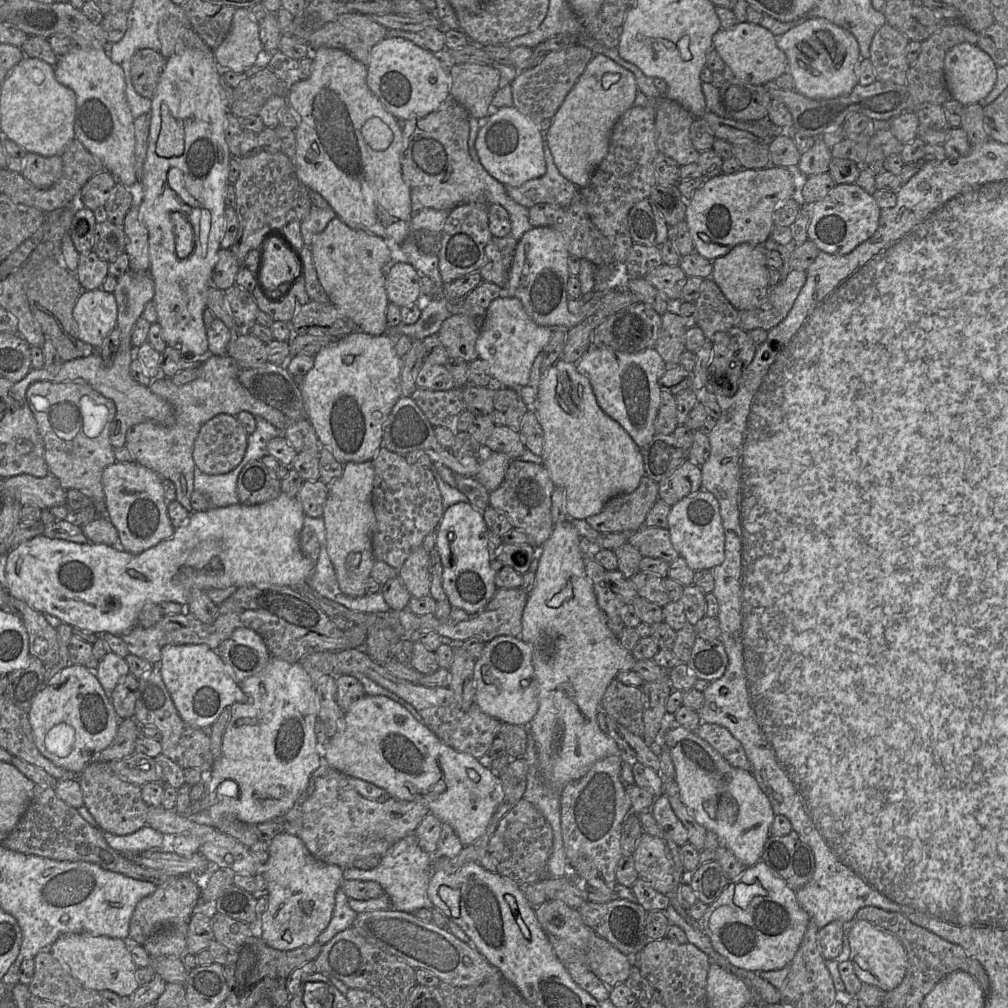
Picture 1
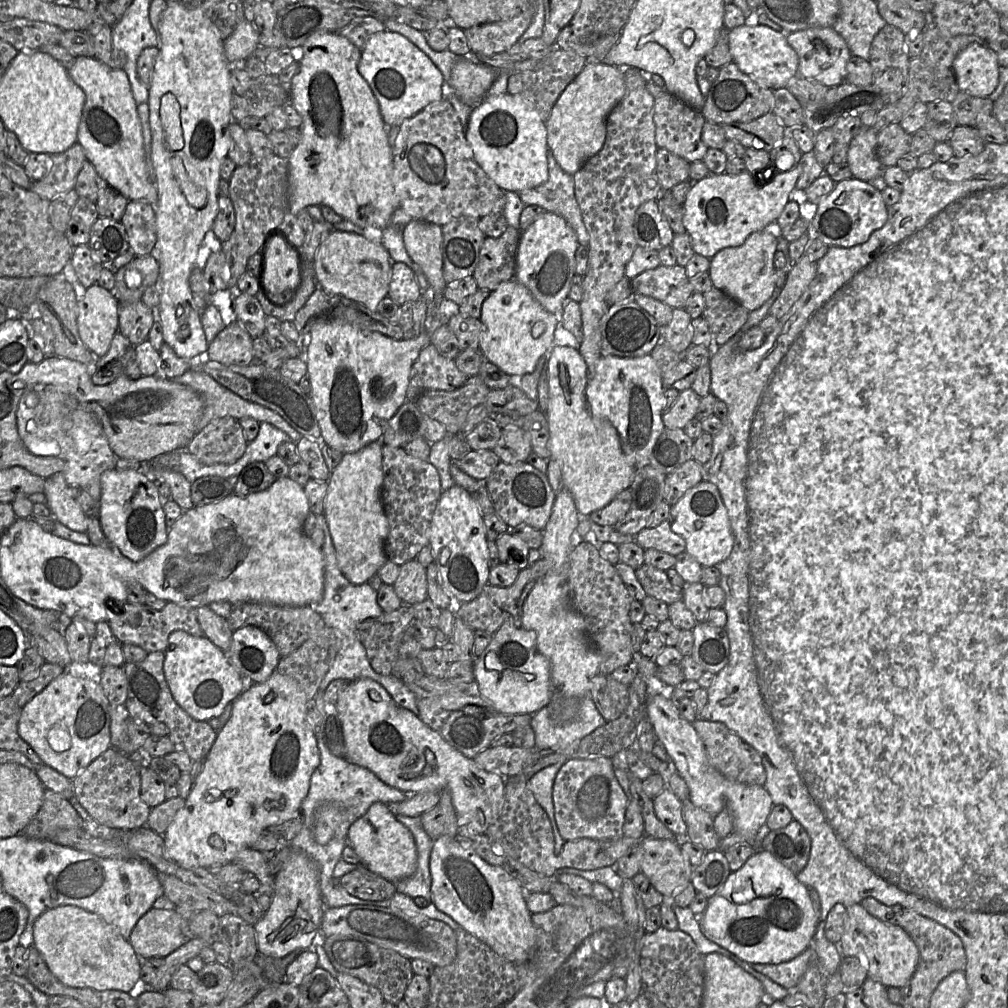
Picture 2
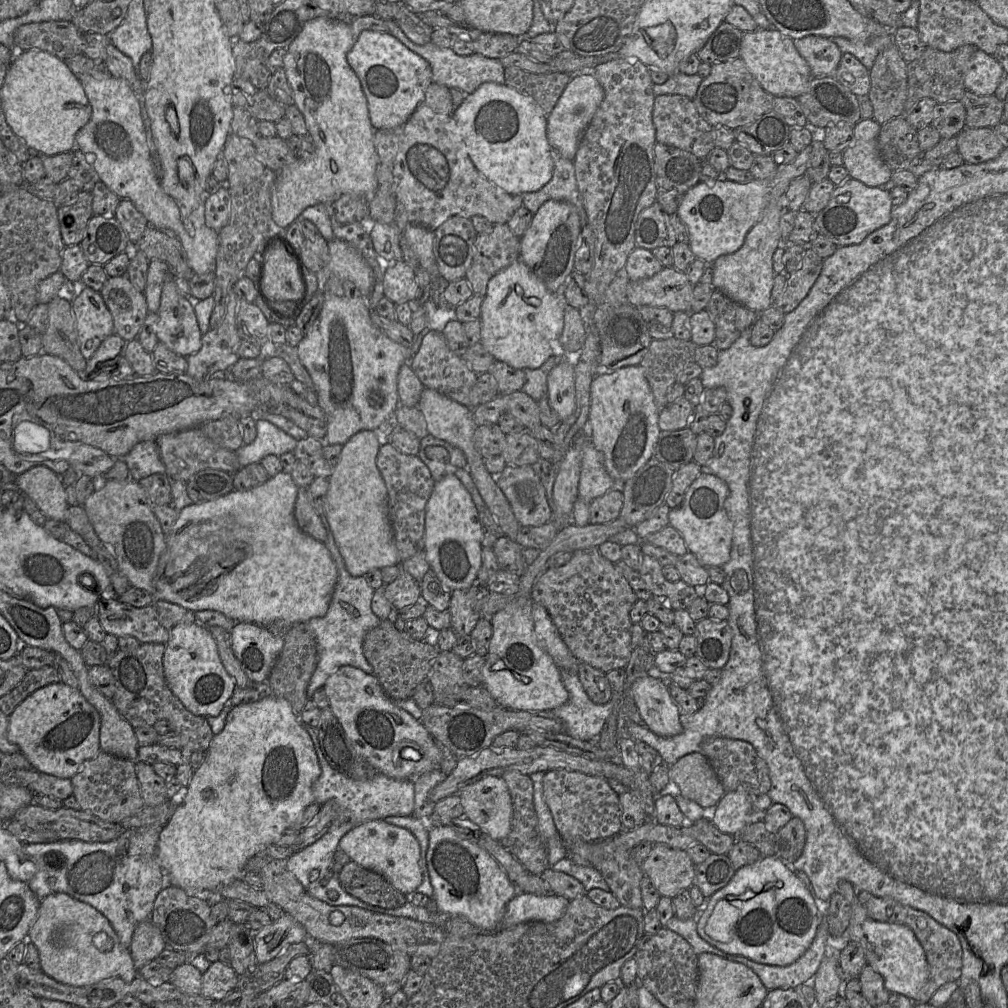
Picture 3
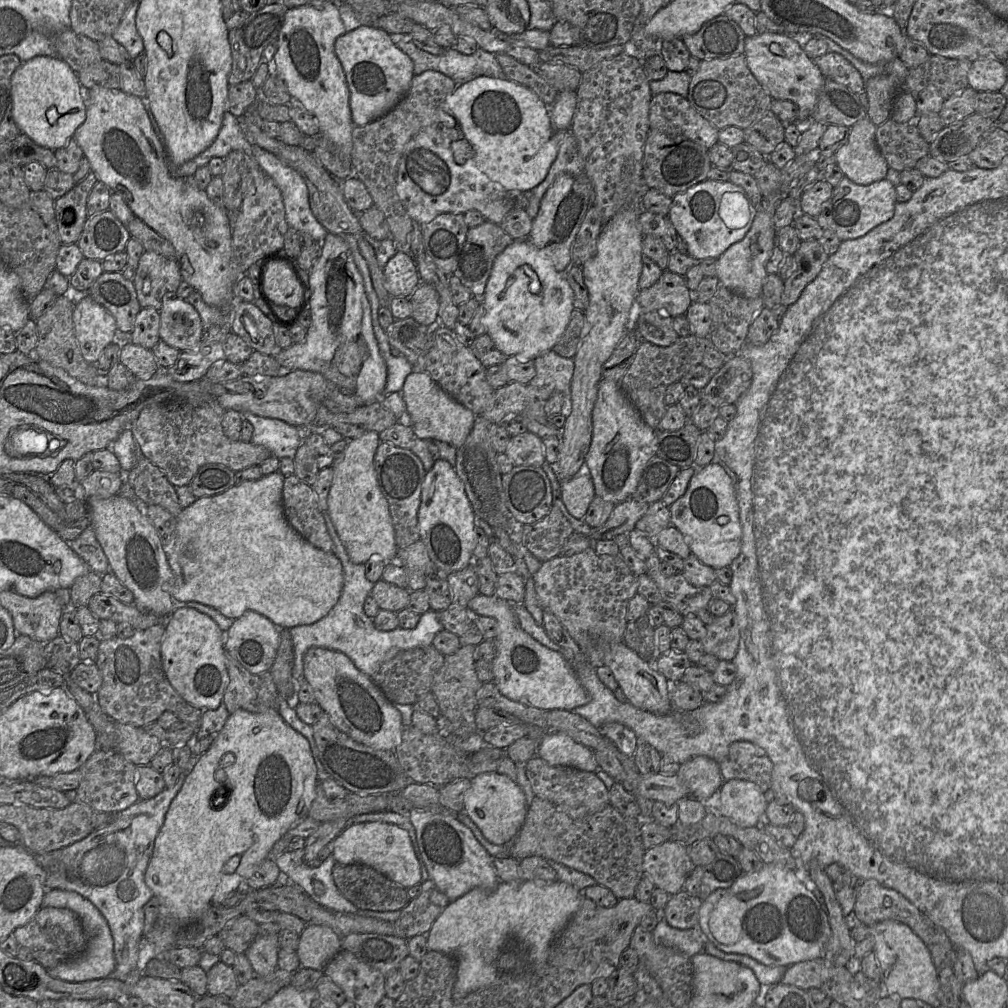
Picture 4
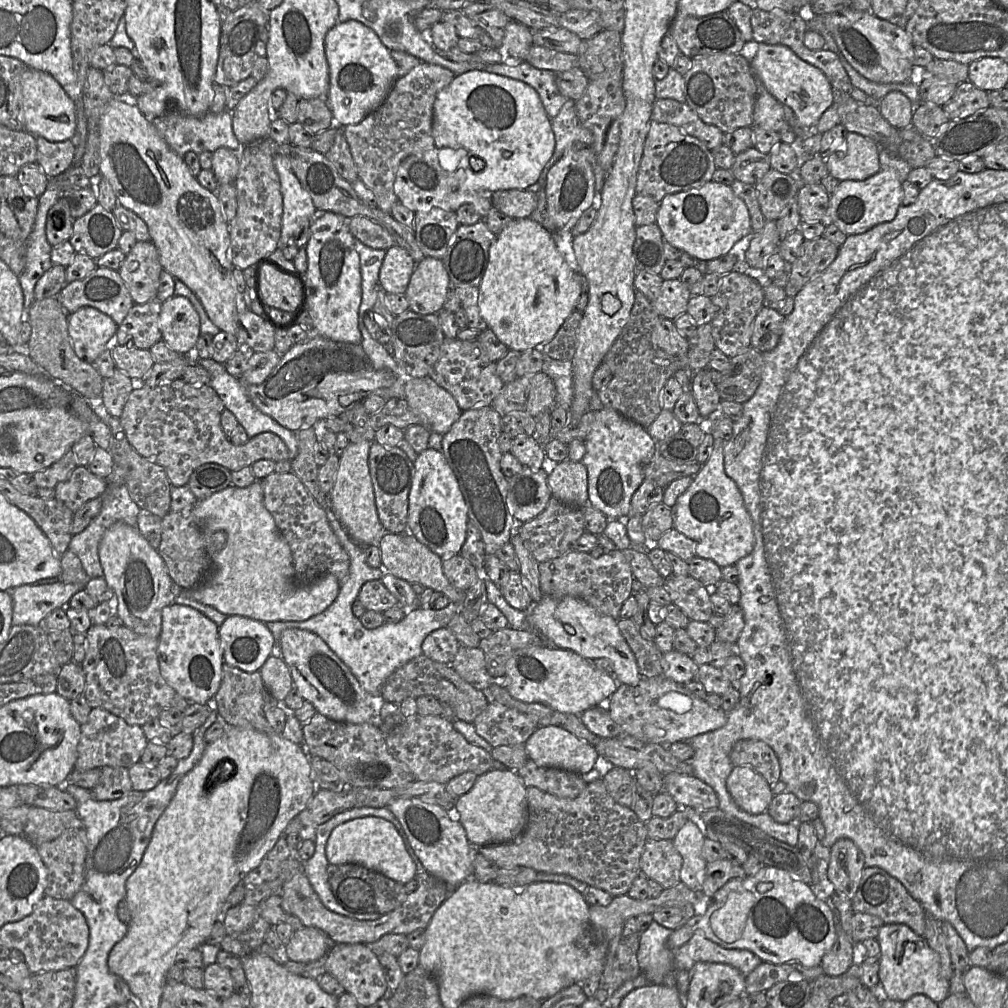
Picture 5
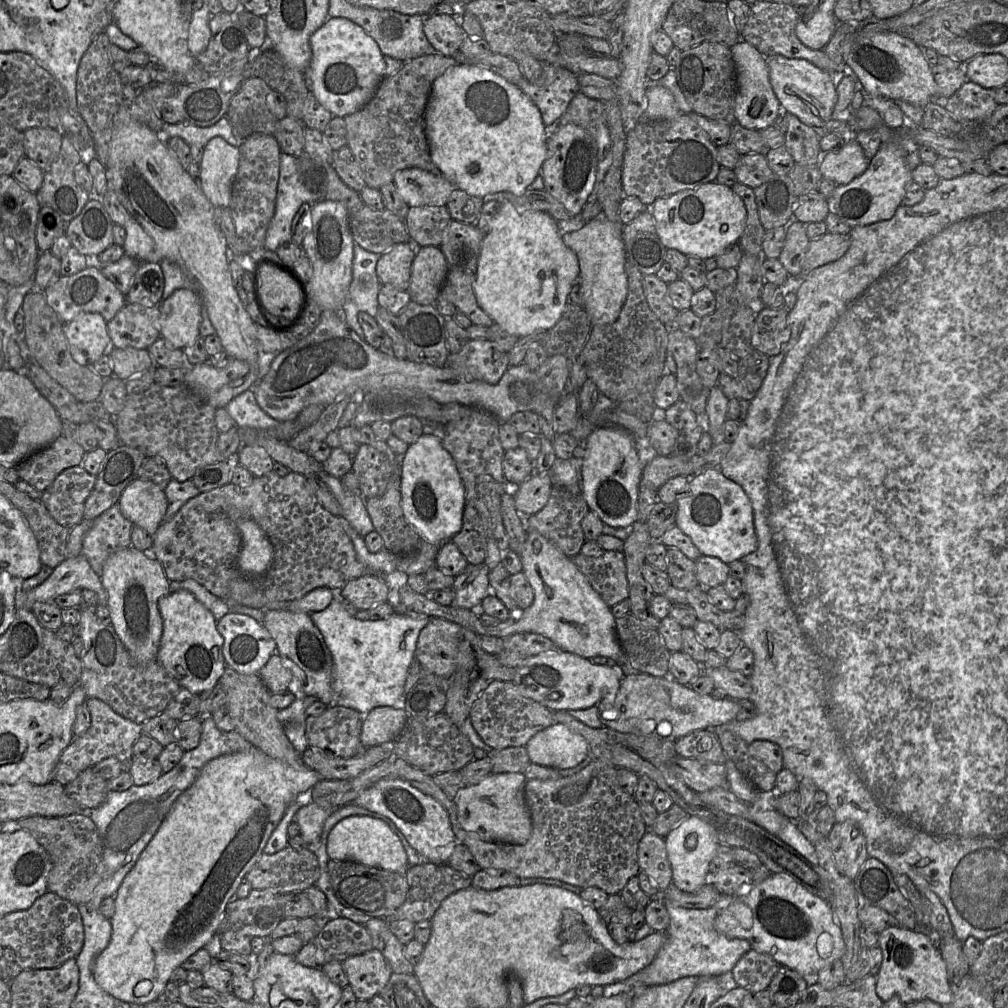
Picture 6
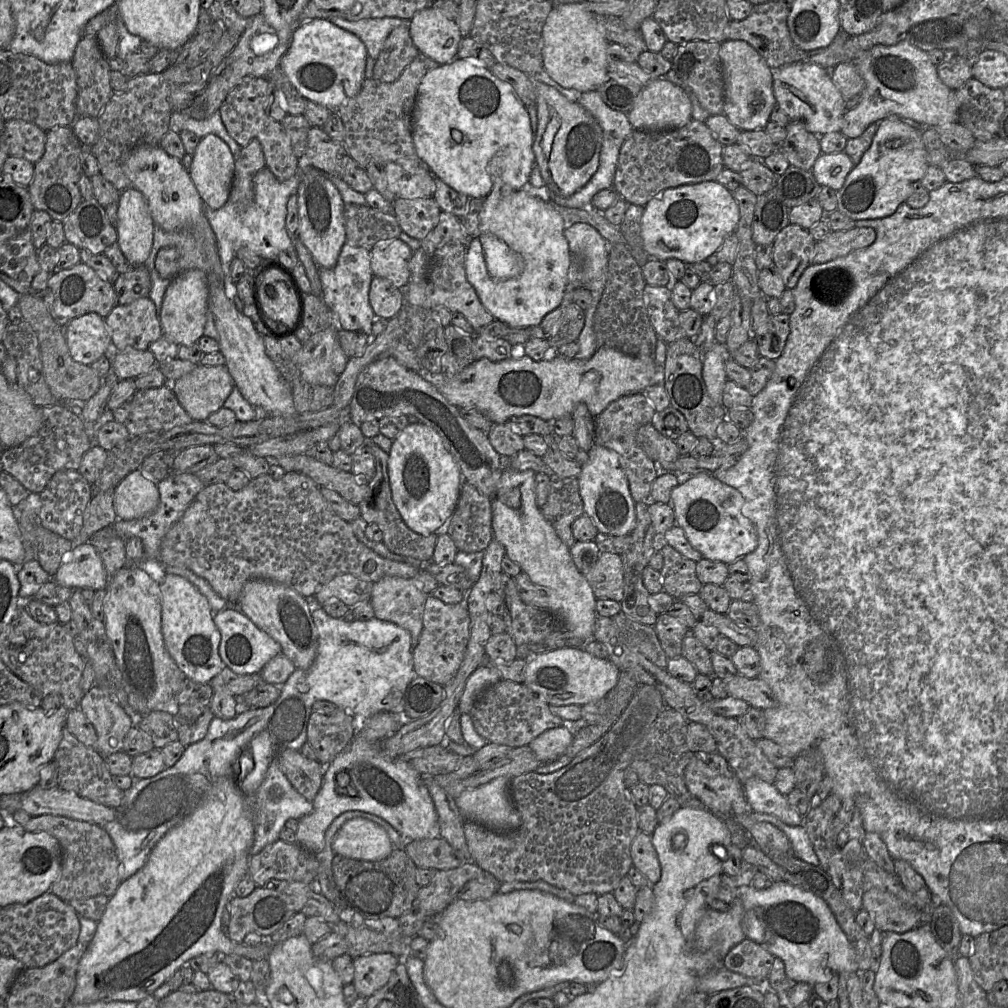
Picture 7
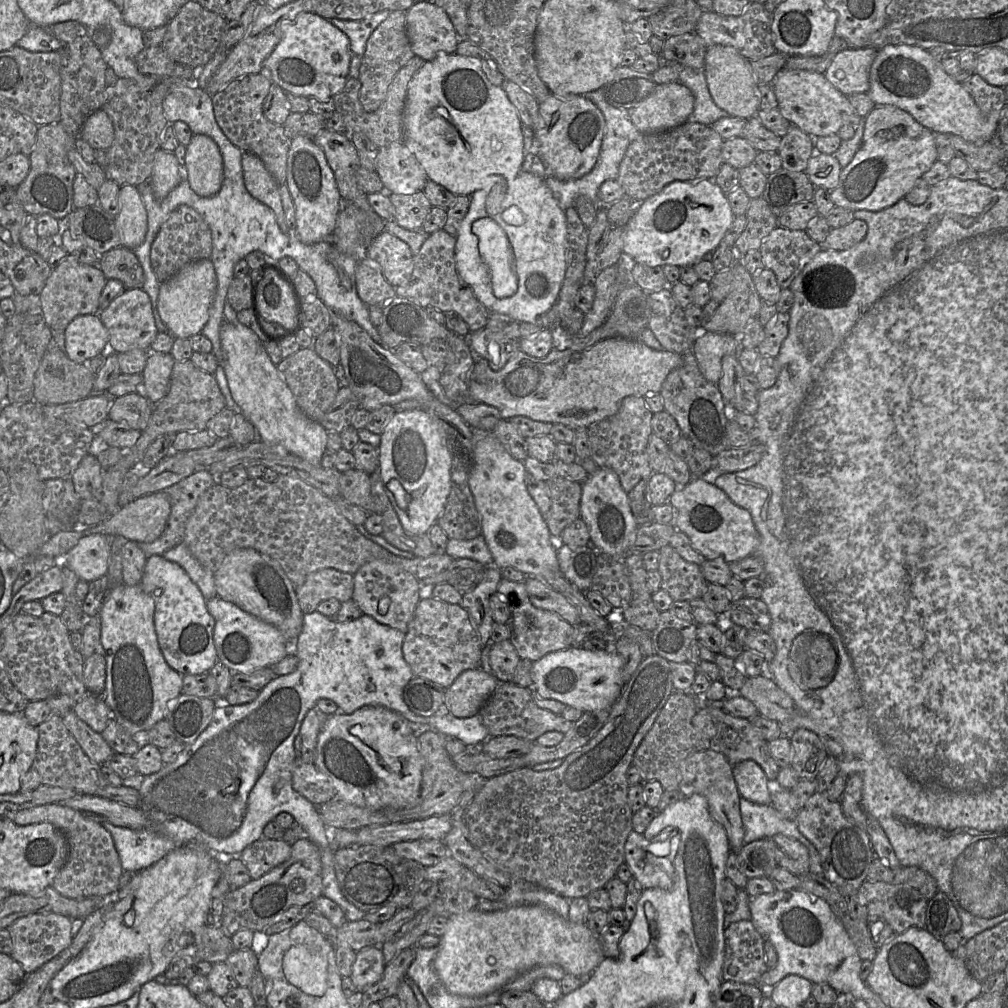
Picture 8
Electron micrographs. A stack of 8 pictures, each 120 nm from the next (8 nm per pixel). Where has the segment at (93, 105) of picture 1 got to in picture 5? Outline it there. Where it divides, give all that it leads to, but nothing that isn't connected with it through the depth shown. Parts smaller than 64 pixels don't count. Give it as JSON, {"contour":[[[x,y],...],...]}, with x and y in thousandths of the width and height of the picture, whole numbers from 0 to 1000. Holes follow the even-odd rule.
{"contour":[[[113,94],[104,106],[98,131],[99,173],[111,185],[117,202],[133,210],[146,222],[162,267],[191,289],[208,317],[219,328],[234,332],[239,302],[230,274],[228,224],[221,215],[215,194],[190,175],[181,156],[167,145],[137,105],[121,100],[120,94]]]}

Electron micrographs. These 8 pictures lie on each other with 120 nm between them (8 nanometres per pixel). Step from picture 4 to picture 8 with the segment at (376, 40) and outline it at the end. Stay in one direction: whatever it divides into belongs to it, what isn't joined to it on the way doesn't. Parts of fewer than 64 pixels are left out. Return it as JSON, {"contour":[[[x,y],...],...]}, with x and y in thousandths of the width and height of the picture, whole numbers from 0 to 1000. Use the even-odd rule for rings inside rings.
{"contour":[[[299,12],[279,24],[280,38],[262,62],[261,72],[270,82],[294,95],[328,99],[339,90],[345,77],[349,59],[344,35],[313,13]]]}

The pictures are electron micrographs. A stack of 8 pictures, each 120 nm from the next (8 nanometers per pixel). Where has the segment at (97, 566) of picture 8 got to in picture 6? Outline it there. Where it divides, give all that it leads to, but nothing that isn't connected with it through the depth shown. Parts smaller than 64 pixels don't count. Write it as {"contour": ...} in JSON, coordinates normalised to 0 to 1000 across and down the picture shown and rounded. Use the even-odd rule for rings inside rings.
{"contour":[[[81,551],[63,555],[40,580],[29,586],[17,585],[17,603],[32,604],[36,597],[52,598],[54,594],[73,584],[89,584],[96,588],[98,600],[107,599],[106,586],[87,556]]]}

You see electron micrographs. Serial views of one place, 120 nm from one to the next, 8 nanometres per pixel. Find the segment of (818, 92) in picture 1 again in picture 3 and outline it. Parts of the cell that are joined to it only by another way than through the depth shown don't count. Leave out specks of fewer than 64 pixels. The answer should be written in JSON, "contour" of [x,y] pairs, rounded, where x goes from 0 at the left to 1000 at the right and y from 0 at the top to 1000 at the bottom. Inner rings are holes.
{"contour":[[[805,35],[787,41],[791,51],[802,63],[807,77],[826,76],[835,52],[823,38]]]}

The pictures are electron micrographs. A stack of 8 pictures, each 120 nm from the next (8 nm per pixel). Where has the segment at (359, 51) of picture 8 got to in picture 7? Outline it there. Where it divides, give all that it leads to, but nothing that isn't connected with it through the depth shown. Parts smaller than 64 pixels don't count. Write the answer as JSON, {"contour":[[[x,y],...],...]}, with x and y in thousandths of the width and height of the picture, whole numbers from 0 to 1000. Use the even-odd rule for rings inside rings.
{"contour":[[[388,16],[362,18],[355,21],[337,17],[329,17],[326,20],[357,38],[362,44],[365,56],[369,59],[375,57],[382,40],[390,29],[401,23],[406,23],[406,20]]]}

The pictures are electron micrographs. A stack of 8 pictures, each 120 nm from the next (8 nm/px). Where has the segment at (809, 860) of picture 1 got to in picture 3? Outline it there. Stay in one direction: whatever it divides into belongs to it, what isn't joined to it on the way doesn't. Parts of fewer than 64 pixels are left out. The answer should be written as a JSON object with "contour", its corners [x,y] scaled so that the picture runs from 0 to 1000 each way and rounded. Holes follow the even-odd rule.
{"contour":[[[787,810],[785,813],[768,828],[769,846],[781,858],[796,848],[800,836],[800,822],[797,814]]]}

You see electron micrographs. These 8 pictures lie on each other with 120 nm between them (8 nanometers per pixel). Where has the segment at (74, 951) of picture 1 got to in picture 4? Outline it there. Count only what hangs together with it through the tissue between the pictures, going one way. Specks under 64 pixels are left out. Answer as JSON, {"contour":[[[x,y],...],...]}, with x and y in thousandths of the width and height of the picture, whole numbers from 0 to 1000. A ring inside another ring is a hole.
{"contour":[[[61,882],[46,883],[42,899],[66,901],[72,904],[79,912],[86,930],[86,937],[82,945],[48,961],[47,965],[54,971],[65,974],[82,974],[109,969],[115,958],[113,933],[107,915],[101,906],[88,893],[76,885]]]}

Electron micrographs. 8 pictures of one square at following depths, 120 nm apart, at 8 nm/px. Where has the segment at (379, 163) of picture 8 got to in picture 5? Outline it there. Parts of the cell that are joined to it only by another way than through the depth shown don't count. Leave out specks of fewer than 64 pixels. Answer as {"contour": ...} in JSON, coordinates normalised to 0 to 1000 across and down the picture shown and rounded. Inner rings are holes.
{"contour":[[[432,129],[427,132],[430,138],[429,147],[403,156],[396,164],[391,180],[391,191],[395,198],[410,210],[425,210],[429,206],[452,209],[459,202],[466,202],[480,217],[488,203],[489,189],[476,186],[481,185],[483,170],[471,171],[467,167],[469,155],[460,153],[460,148],[437,148],[433,143]]]}

